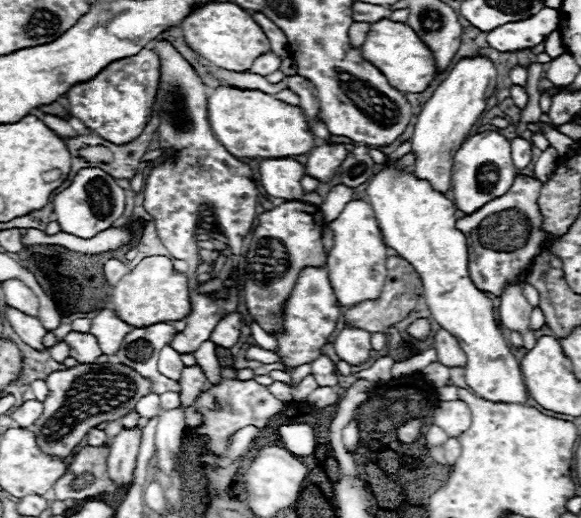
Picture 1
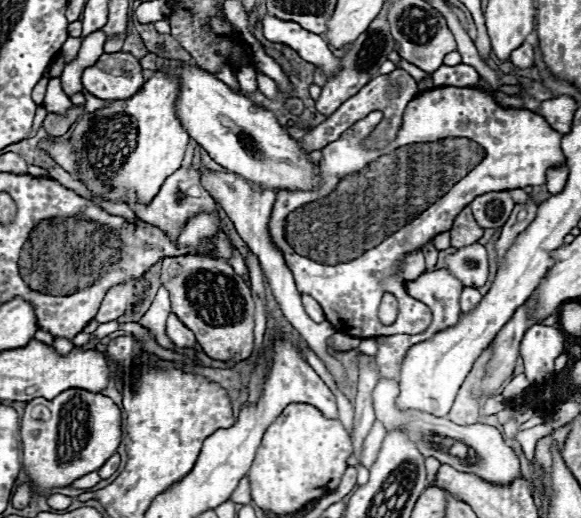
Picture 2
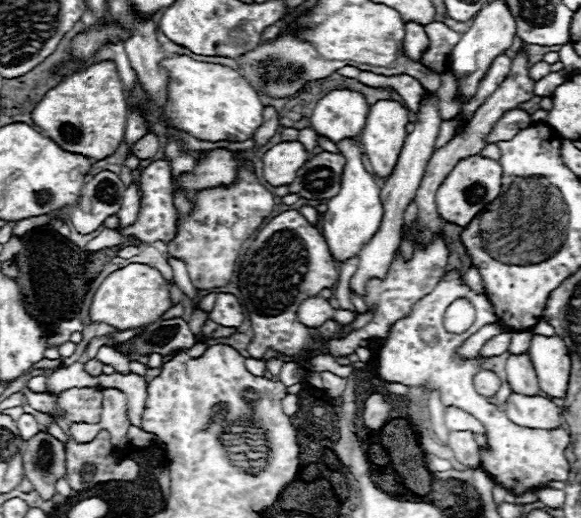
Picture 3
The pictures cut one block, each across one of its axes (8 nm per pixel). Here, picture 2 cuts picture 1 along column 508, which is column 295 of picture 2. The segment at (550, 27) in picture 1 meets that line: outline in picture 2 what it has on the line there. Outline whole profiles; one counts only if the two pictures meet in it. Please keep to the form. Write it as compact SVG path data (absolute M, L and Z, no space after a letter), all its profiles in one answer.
M264 16L262 18L262 32L270 42L282 42L296 50L306 62L316 64L326 72L326 76L332 76L340 68L340 60L328 50L328 44L322 36L312 34L300 24L290 20L280 20L276 16Z

